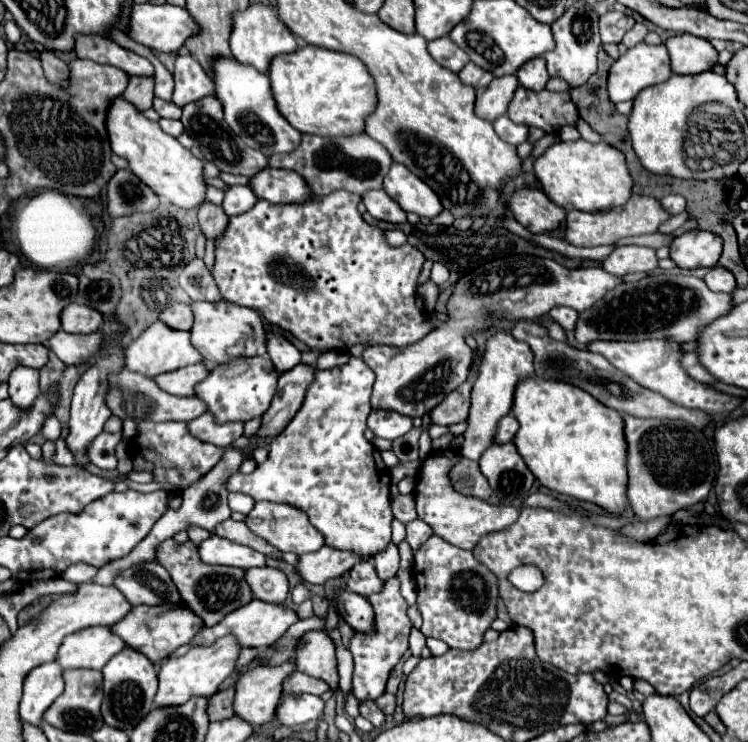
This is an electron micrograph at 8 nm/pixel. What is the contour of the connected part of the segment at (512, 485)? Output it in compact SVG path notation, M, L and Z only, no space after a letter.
M514 442L492 444L480 458L480 470L502 502L524 496L534 484L534 474L524 464Z

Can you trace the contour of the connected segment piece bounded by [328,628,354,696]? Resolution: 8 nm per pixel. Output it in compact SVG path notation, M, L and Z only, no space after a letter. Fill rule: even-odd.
M338 628L328 632L334 644L336 644L336 658L338 662L338 674L340 676L339 688L344 696L352 689L352 674L354 669L354 661L351 652L342 643Z

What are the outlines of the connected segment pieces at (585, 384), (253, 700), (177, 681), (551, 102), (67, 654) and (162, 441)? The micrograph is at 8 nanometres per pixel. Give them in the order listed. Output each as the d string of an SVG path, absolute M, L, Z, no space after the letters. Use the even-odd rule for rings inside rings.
M518 320L512 328L512 336L520 342L526 342L534 354L534 374L538 378L544 380L556 380L556 382L566 382L572 386L578 386L580 390L588 392L590 396L594 396L598 402L602 402L608 408L618 410L620 414L632 414L638 418L670 418L670 420L686 420L698 428L704 428L712 422L708 422L706 414L700 410L688 410L684 406L672 404L668 402L664 396L642 388L640 384L636 384L632 378L628 378L626 374L614 370L608 360L604 360L602 356L586 350L586 348L574 348L566 342L558 342L554 338L550 338L548 330L534 322L534 320Z
M288 660L280 666L260 666L246 672L236 684L236 716L244 718L252 726L268 724L276 714L282 684L294 670L294 660Z
M224 636L218 638L212 646L192 646L188 650L188 654L180 656L180 658L168 658L158 672L158 694L156 694L156 704L158 706L170 706L170 704L184 704L190 696L210 696L218 690L220 682L224 678L228 678L238 662L240 656L240 642L236 642L236 638Z
M518 86L508 106L508 118L516 124L536 126L548 134L558 134L564 126L576 126L580 114L568 92L532 92Z
M94 626L80 630L78 634L70 634L58 648L56 662L62 666L62 670L102 670L104 664L122 648L126 648L126 644L116 638L110 628Z
M140 422L138 430L140 430L140 434L134 442L134 450L140 452L146 460L150 460L154 464L152 474L154 474L156 482L168 482L168 484L176 486L178 490L184 490L198 478L202 478L212 466L216 466L216 462L224 454L224 450L220 446L192 438L192 434L188 434L188 426L184 422L162 422L162 424Z

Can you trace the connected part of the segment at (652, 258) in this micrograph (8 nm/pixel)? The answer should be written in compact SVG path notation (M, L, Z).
M618 246L604 262L602 268L614 276L630 272L654 272L658 268L656 250L646 246Z

